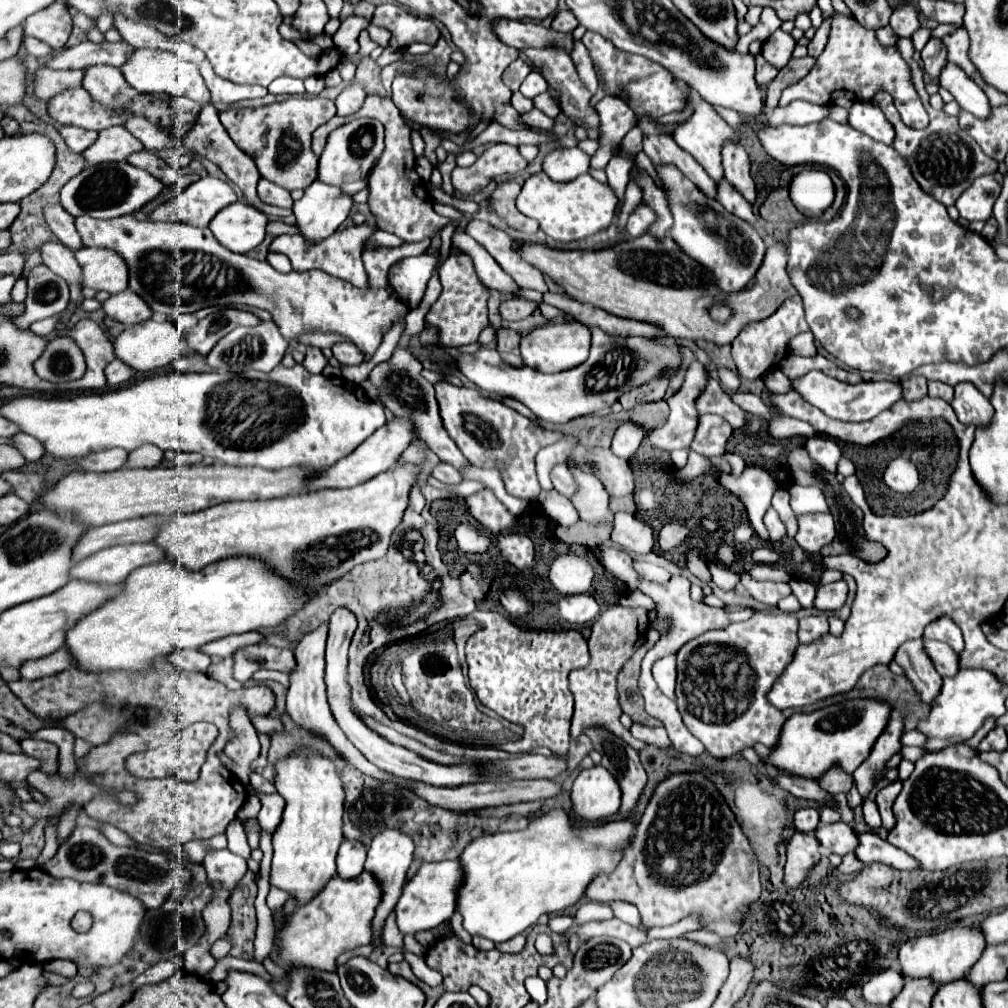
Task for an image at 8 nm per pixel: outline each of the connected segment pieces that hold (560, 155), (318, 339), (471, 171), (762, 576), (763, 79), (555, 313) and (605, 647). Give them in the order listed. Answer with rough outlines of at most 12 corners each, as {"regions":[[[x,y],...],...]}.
{"regions":[[[554,148],[542,170],[554,182],[570,182],[590,168],[580,148]],[[314,332],[298,340],[300,346],[312,344],[318,348],[332,348],[338,342],[350,342],[340,334]],[[494,144],[474,166],[456,166],[455,191],[474,194],[498,174],[520,174],[516,146]],[[756,565],[756,580],[788,582],[791,576],[775,565]],[[756,56],[756,84],[770,84],[778,70]],[[540,306],[542,316],[548,320],[564,318],[568,322],[574,322],[572,314],[566,314],[562,310],[548,306]],[[608,606],[592,624],[590,664],[568,674],[572,738],[620,724],[616,676],[648,626],[644,608]]]}

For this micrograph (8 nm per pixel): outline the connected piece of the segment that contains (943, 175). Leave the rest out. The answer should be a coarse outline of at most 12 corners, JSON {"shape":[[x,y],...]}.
{"shape":[[910,38],[896,46],[930,114],[908,128],[884,90],[872,102],[896,130],[894,148],[944,206],[998,162],[958,120],[928,102]]}

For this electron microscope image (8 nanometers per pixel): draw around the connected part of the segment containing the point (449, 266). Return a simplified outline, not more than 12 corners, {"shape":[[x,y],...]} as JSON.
{"shape":[[470,256],[438,268],[426,314],[448,348],[472,344],[488,324],[490,288]]}

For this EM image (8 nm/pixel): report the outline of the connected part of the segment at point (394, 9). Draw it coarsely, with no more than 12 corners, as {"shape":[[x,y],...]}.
{"shape":[[380,4],[372,24],[392,32],[390,44],[436,44],[432,20],[396,4]]}

